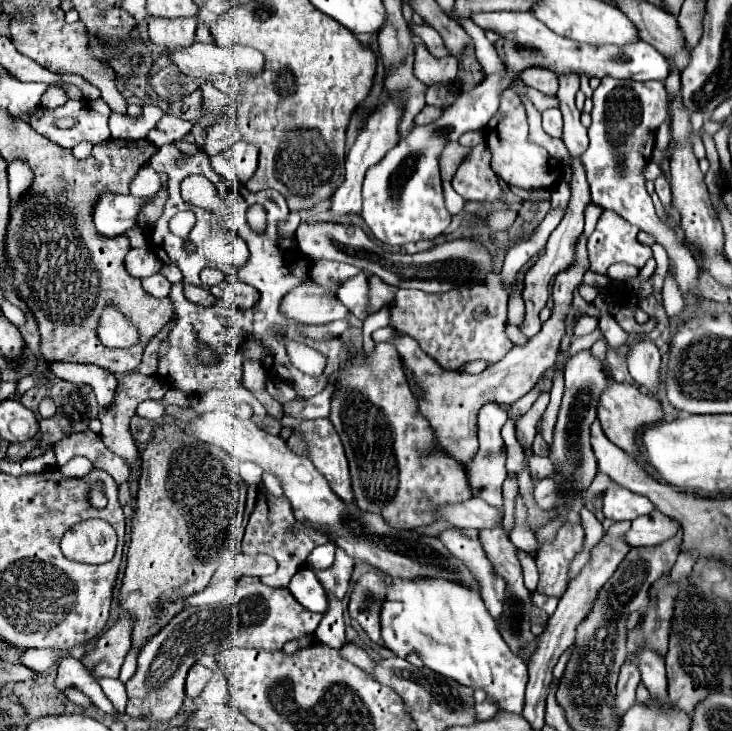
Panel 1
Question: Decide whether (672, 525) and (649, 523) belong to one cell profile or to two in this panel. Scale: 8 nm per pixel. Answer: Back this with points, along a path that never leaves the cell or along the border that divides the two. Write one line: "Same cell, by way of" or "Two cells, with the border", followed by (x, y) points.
Same cell, by way of (659, 528)

